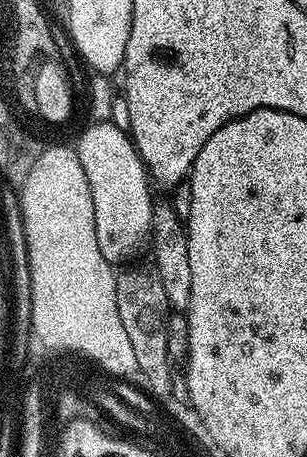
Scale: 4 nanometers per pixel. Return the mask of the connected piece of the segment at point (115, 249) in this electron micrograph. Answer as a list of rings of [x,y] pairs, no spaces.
[[[89,122],[87,126],[74,148],[90,185],[98,246],[110,264],[131,264],[143,256],[140,255],[143,251],[149,250],[152,242],[154,200],[148,168],[132,144],[131,134],[121,124]]]

